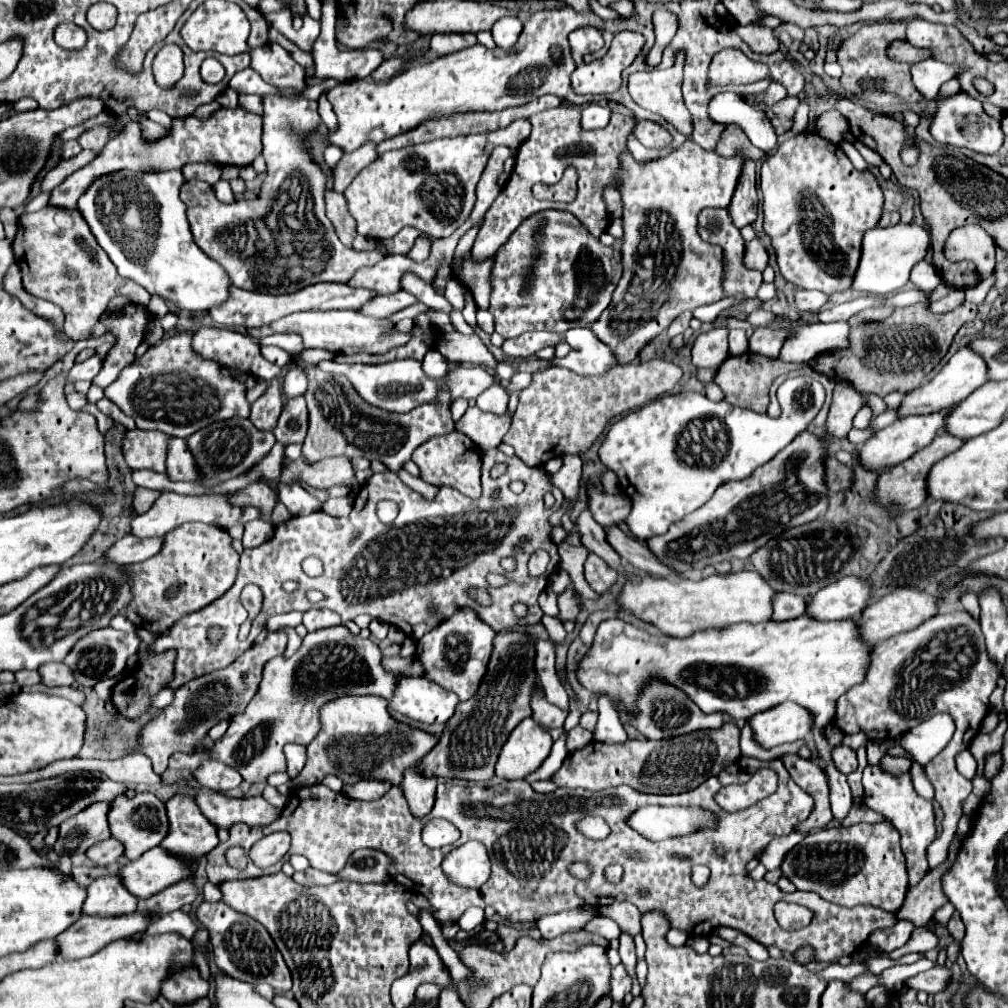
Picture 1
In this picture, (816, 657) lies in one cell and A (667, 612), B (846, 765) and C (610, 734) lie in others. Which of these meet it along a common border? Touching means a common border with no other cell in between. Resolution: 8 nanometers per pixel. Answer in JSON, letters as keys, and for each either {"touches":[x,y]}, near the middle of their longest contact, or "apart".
{"A":{"touches":[712,629]},"B":{"touches":[836,766]},"C":{"touches":[607,695]}}

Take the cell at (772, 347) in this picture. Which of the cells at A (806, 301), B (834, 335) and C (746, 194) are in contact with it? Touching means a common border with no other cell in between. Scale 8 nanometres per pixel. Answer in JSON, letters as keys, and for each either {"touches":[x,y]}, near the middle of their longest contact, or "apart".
{"A":"apart","B":{"touches":[782,345]},"C":"apart"}

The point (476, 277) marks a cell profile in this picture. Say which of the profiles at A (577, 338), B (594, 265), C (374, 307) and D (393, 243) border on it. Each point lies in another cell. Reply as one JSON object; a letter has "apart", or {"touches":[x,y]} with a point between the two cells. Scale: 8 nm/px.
{"A":"apart","B":{"touches":[490,286]},"C":"apart","D":"apart"}

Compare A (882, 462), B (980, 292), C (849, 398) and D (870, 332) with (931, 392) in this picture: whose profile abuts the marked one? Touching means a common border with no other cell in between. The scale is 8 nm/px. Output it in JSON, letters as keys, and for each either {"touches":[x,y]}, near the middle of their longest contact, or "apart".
{"A":{"touches":[926,413]},"B":"apart","C":"apart","D":{"touches":[919,386]}}

